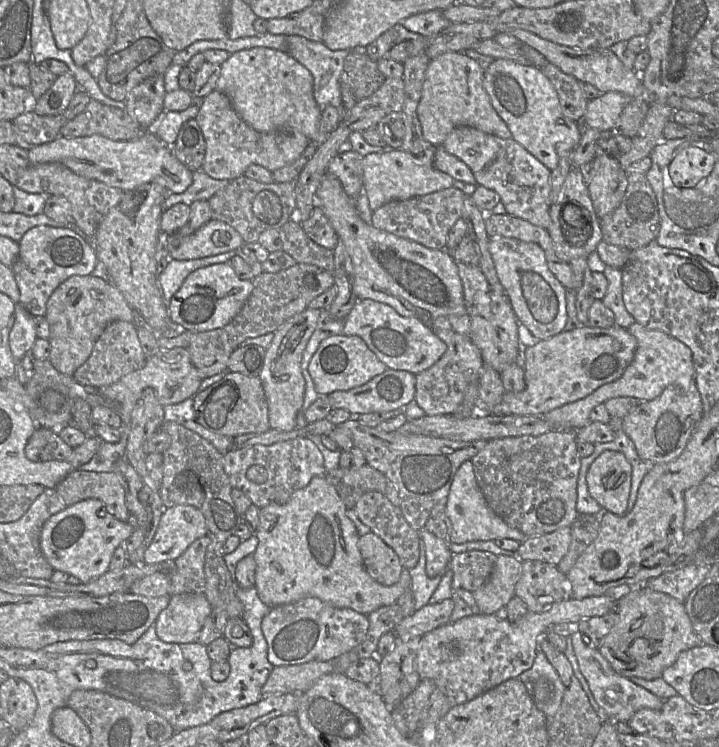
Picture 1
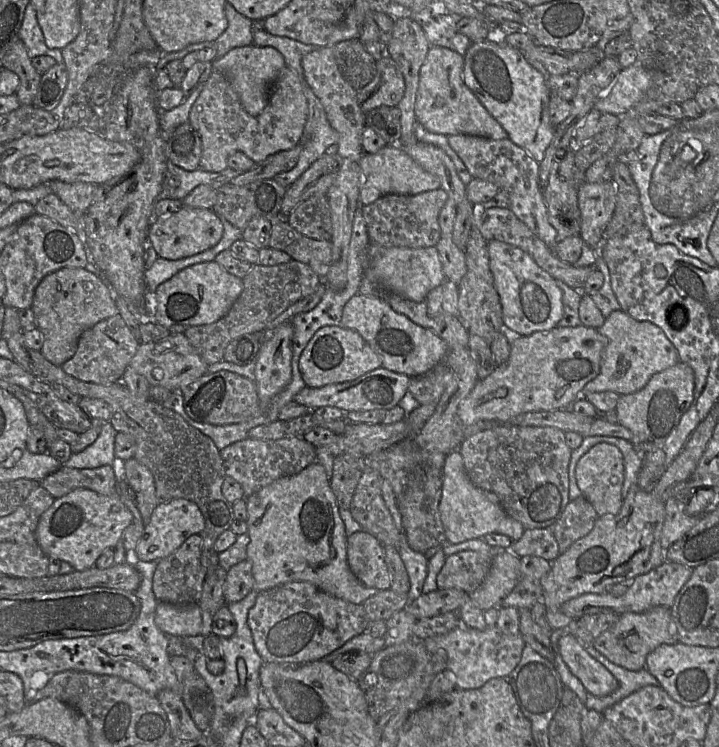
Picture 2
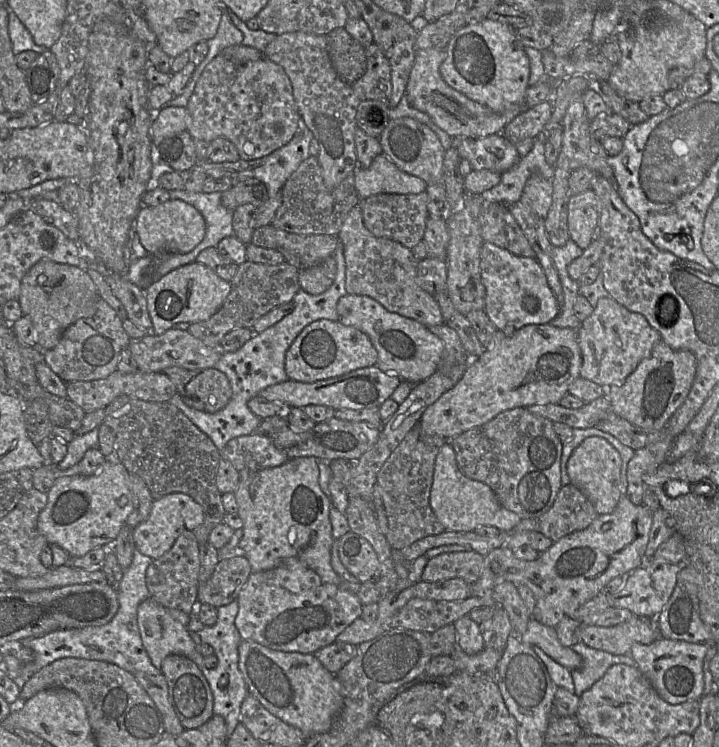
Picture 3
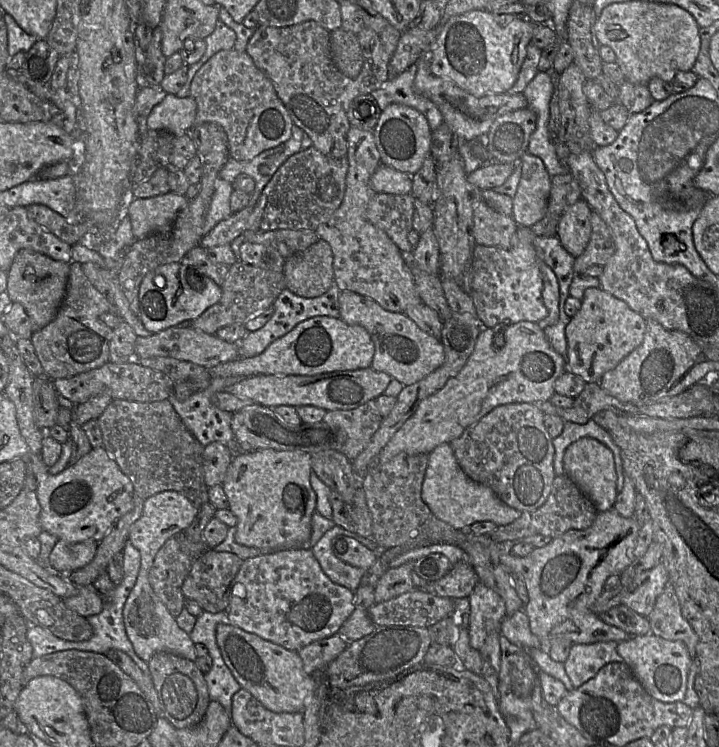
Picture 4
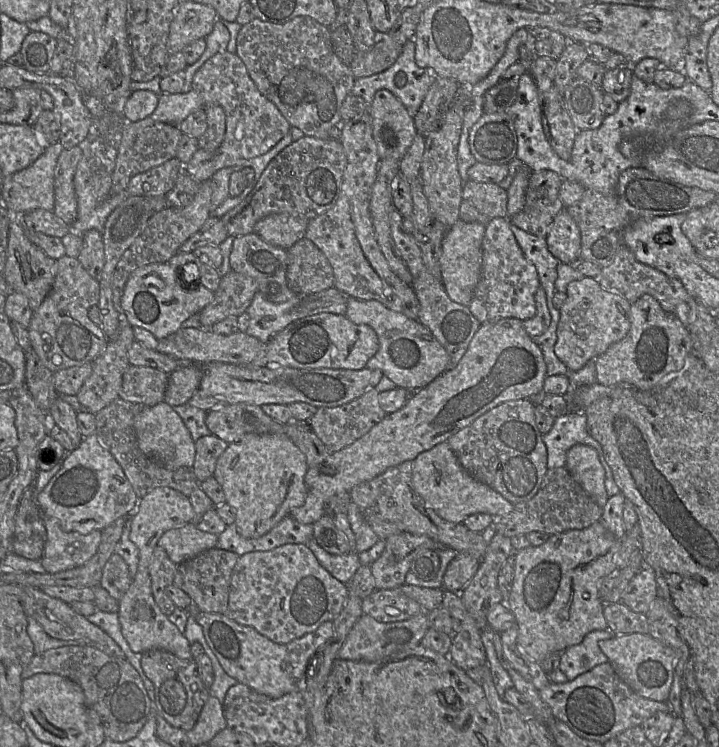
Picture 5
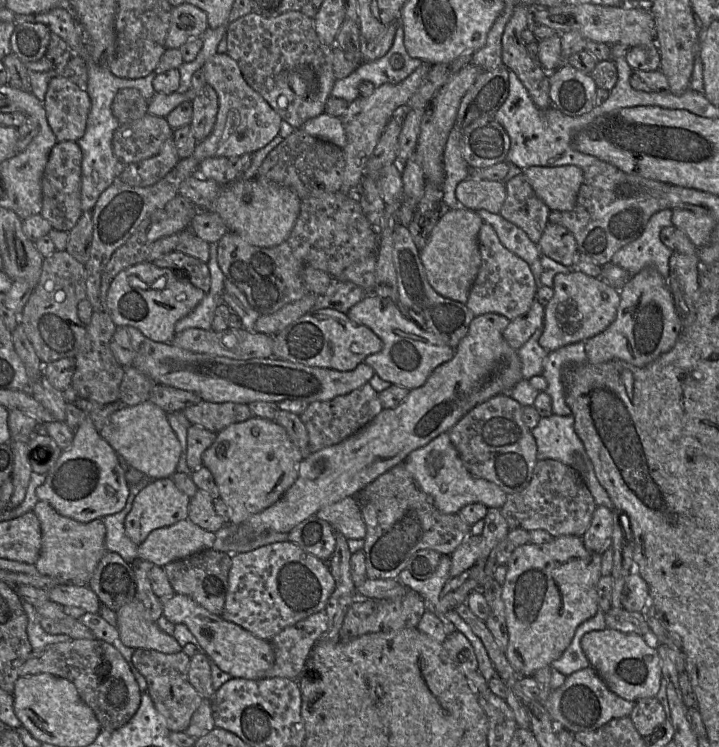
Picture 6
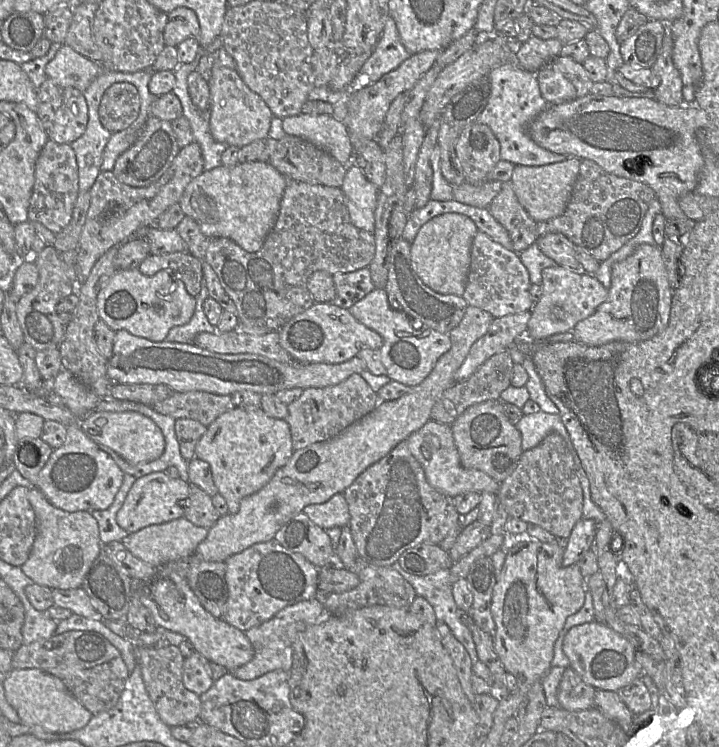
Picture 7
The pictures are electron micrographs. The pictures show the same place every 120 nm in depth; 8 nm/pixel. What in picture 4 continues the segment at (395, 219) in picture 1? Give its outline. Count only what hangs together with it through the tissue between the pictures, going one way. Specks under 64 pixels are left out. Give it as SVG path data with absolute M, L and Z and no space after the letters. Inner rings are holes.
M375 194L367 207L367 218L383 230L404 255L411 254L413 246L408 234L413 230L416 198L410 194Z

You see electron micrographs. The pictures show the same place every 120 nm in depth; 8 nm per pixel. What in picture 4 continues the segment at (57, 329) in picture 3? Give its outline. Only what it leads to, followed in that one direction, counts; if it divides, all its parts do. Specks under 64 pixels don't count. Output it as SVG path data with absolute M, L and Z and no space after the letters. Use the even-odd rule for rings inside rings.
M30 249L16 254L8 271L7 293L12 302L18 302L26 309L35 331L47 326L56 317L67 290L69 264Z

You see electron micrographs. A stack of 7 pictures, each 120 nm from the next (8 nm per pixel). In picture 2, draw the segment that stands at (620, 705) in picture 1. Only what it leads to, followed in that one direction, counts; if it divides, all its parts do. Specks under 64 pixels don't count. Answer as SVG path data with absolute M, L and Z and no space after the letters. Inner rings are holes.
M565 632L559 638L558 651L571 673L581 681L588 693L601 697L618 688L617 679L573 635Z

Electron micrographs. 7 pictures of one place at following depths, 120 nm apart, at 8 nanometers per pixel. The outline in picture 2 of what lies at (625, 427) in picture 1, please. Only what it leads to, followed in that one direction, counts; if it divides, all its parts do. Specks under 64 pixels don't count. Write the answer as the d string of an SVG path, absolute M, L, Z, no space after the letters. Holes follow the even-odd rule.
M680 361L654 374L641 390L632 394L620 395L615 411L619 424L631 432L631 443L643 454L664 445L676 430L682 415L691 406L693 398L693 370L689 365Z

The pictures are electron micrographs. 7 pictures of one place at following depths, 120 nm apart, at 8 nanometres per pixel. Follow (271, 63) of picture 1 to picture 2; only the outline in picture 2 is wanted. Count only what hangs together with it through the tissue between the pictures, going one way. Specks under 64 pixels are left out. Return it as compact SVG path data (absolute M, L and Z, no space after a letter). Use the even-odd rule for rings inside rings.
M256 45L233 48L211 63L213 72L221 73L228 79L238 94L242 107L251 116L257 116L264 110L271 85L280 71L286 67L285 60L278 50Z

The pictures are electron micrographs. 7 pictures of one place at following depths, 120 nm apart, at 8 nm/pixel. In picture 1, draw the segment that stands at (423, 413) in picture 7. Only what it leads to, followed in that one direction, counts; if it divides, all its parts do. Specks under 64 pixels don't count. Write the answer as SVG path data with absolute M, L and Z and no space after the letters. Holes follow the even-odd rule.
M580 325L578 328L574 330L562 331L561 333L552 336L546 340L535 341L532 345L523 348L521 352L521 361L524 369L525 378L525 389L521 392L505 392L503 394L501 402L496 407L494 407L490 412L482 413L491 413L495 415L543 416L544 414L552 411L553 409L583 399L584 397L588 396L602 385L619 379L623 375L626 368L633 361L636 346L637 341L634 338L634 336L632 336L627 329L618 326L613 326L604 329L604 328L594 328L588 325Z

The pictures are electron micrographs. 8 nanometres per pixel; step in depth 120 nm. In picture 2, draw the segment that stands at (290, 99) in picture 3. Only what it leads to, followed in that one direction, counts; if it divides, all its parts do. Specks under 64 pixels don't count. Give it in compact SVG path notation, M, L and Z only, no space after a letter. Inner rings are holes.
M286 66L271 85L267 105L257 116L251 116L244 110L238 94L223 74L212 72L190 110L188 122L201 138L200 168L208 172L221 172L228 168L228 157L236 151L244 153L255 163L260 163L275 153L294 148L301 140L307 116L308 104L301 81L297 74Z

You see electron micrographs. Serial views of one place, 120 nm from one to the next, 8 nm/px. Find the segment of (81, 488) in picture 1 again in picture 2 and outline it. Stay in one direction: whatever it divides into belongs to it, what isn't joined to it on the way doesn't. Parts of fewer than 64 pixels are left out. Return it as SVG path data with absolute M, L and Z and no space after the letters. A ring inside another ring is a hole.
M62 465L40 482L40 486L55 499L80 488L89 489L102 495L111 495L118 491L120 483L111 465L82 469L68 468Z

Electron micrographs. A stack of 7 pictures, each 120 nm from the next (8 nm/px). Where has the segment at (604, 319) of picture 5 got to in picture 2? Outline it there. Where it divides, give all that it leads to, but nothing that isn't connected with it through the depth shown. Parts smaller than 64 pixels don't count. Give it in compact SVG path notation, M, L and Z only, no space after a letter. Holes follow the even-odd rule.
M622 310L611 312L597 330L607 340L601 355L600 372L585 385L579 398L585 398L589 393L605 391L619 395L635 393L654 374L680 362L676 348L658 326L648 321L637 321Z

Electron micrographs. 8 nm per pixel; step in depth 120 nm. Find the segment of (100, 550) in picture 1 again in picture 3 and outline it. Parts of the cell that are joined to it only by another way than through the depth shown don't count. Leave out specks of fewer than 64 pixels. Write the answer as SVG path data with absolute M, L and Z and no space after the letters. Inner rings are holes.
M107 457L91 476L57 479L47 497L47 504L38 516L38 529L48 544L60 546L70 557L81 557L95 548L111 546L133 510L129 473L113 457Z

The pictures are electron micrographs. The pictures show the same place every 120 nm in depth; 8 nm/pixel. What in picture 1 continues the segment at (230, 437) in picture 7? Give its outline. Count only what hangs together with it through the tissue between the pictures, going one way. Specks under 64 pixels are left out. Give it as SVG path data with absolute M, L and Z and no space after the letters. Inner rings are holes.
M317 476L312 478L310 483L302 489L296 490L285 504L270 504L259 509L259 525L254 531L254 535L258 538L258 545L253 553L256 562L255 587L260 600L269 608L279 605L293 603L306 597L316 597L325 603L338 608L349 608L364 615L368 615L374 610L382 607L396 604L398 598L411 588L411 576L407 569L403 568L399 581L392 586L384 586L375 581L367 573L361 553L358 548L358 540L360 535L354 523L346 516L346 506L339 497L335 488L326 480L325 477Z

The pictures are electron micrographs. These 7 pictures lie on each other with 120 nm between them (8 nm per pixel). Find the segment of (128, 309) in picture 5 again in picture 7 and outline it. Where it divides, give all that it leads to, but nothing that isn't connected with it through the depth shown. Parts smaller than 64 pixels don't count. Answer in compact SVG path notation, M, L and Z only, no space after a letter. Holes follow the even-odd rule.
M138 268L117 271L102 287L97 299L99 317L111 329L114 331L123 329L153 342L165 341L172 328L187 324L194 315L196 304L196 298L187 292L184 282L175 274L161 270L153 276L146 276Z

